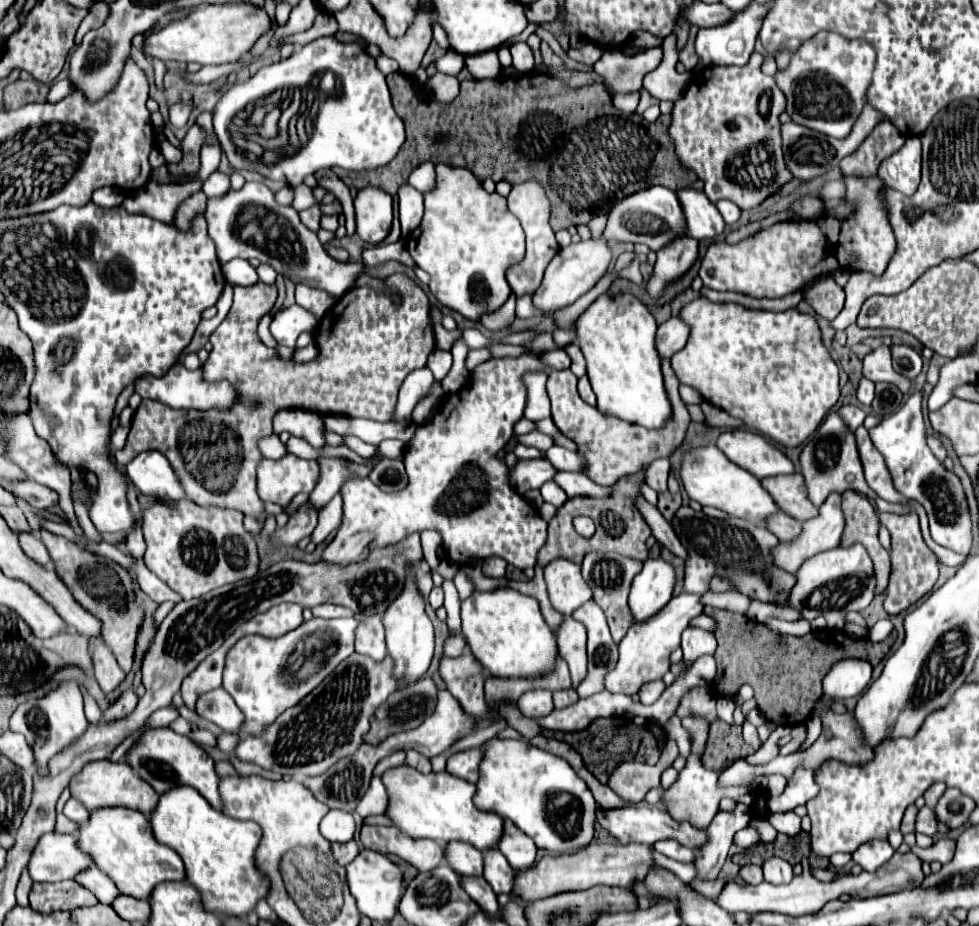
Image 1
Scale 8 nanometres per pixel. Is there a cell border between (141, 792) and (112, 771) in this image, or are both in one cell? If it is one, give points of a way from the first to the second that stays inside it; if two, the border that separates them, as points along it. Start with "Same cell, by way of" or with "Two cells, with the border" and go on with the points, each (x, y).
Same cell, by way of (126, 793)

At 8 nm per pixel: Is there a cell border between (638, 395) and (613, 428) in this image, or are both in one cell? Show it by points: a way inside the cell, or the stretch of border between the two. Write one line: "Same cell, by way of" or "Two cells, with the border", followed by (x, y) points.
Two cells, with the border (596, 407), (605, 417), (619, 418), (624, 422), (643, 426), (647, 429), (665, 428), (671, 420), (672, 403), (664, 386), (661, 357)

